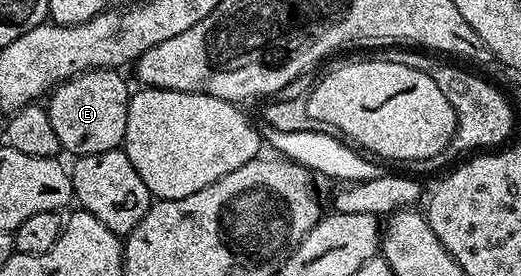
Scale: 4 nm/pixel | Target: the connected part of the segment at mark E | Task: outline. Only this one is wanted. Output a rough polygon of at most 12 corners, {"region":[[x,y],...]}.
{"region":[[118,69],[51,91],[53,132],[71,156],[120,149],[129,89]]}

